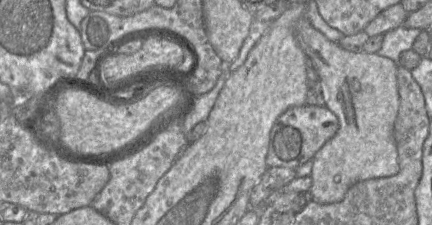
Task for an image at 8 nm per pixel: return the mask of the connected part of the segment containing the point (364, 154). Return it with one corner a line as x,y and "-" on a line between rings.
307,18
295,25
296,40
311,60
327,93
326,107
339,120
335,136
313,158
310,195
318,203
341,201
355,183
389,177
399,172
394,123
400,99
397,85
398,64
376,53
355,53
343,49
315,29

